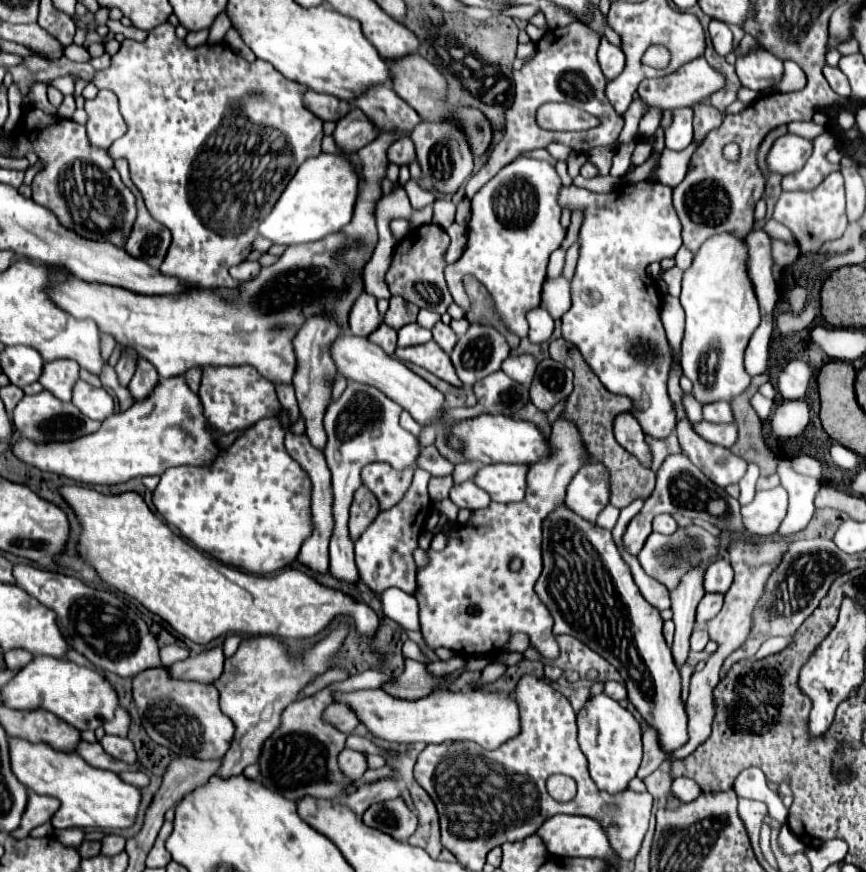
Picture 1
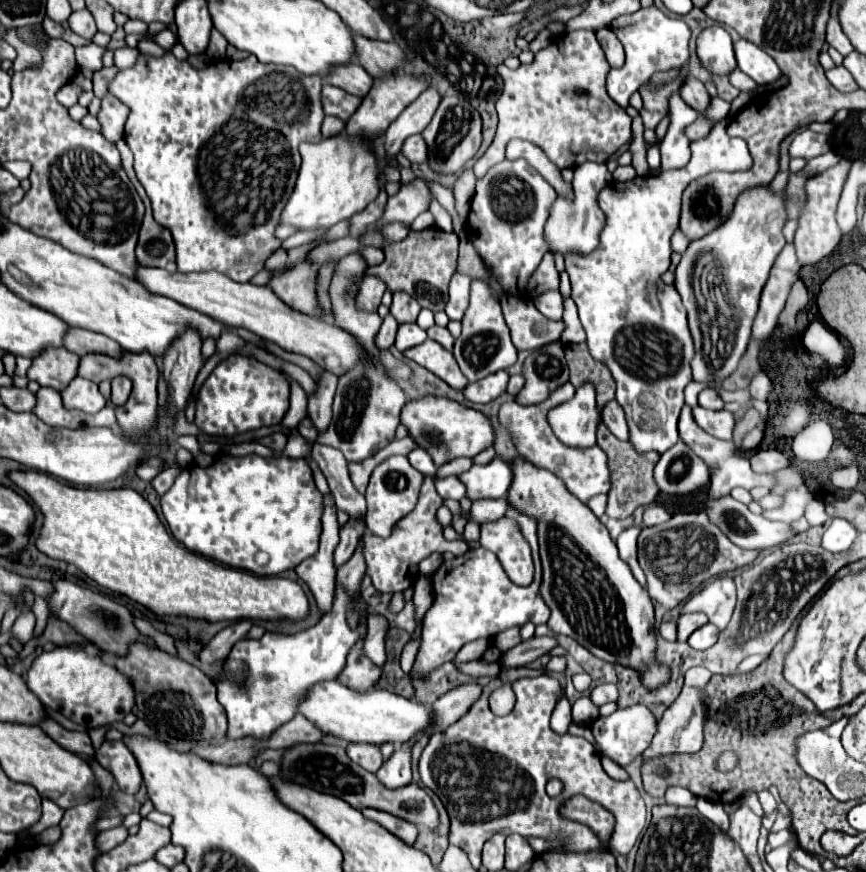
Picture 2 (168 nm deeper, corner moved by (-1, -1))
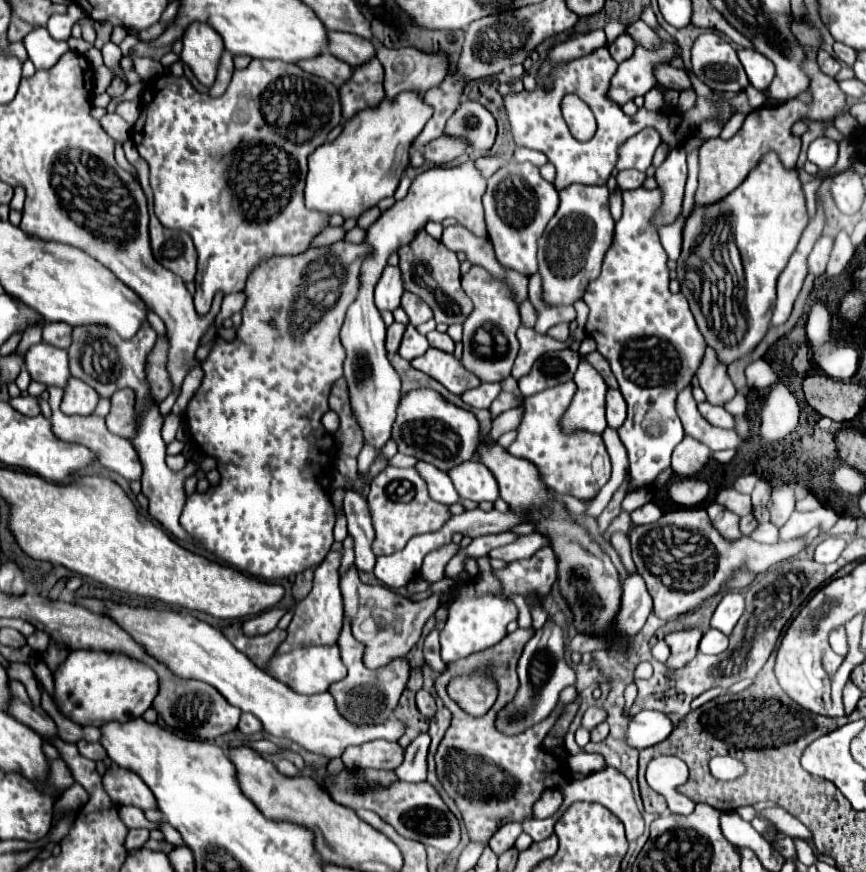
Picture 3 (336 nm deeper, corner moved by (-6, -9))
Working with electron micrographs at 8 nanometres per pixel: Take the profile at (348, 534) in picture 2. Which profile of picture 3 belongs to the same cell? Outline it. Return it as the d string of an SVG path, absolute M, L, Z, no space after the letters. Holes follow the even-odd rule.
M350 566L340 576L340 590L344 596L344 614L350 614L352 618L352 634L366 644L366 666L380 668L386 666L390 660L404 656L420 638L420 630L424 622L436 612L440 606L442 592L434 592L430 598L412 602L396 592L392 592L386 586L368 586L362 584L358 578L356 566Z

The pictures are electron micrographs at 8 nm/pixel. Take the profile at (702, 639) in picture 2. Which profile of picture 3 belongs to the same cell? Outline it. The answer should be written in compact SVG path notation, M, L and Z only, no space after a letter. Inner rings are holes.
M710 628L700 640L700 652L702 654L720 654L726 650L726 646L728 646L728 636L714 630L714 628Z

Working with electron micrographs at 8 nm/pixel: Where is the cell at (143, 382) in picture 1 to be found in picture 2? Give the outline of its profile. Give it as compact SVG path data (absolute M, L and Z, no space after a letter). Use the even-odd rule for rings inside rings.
M69 328L69 334L65 334L65 348L83 356L87 352L103 352L103 354L113 354L119 356L123 352L123 348L113 342L111 338L91 332L91 330L83 330L83 328Z

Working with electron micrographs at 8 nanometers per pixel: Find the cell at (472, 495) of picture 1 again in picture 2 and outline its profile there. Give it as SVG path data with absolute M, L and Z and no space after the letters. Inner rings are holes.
M437 474L433 476L433 482L435 482L435 488L437 488L437 494L441 498L453 498L453 500L461 500L465 494L465 486L459 482L457 476L445 476L445 478L439 478Z

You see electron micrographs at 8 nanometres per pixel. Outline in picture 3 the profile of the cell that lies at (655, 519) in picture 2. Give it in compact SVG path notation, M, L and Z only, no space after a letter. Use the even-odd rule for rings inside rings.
M648 502L648 504L644 504L642 508L634 510L634 512L630 514L630 518L632 518L632 522L634 522L636 526L642 526L642 524L654 524L654 522L658 522L658 520L662 518L662 510L660 510L656 504Z

